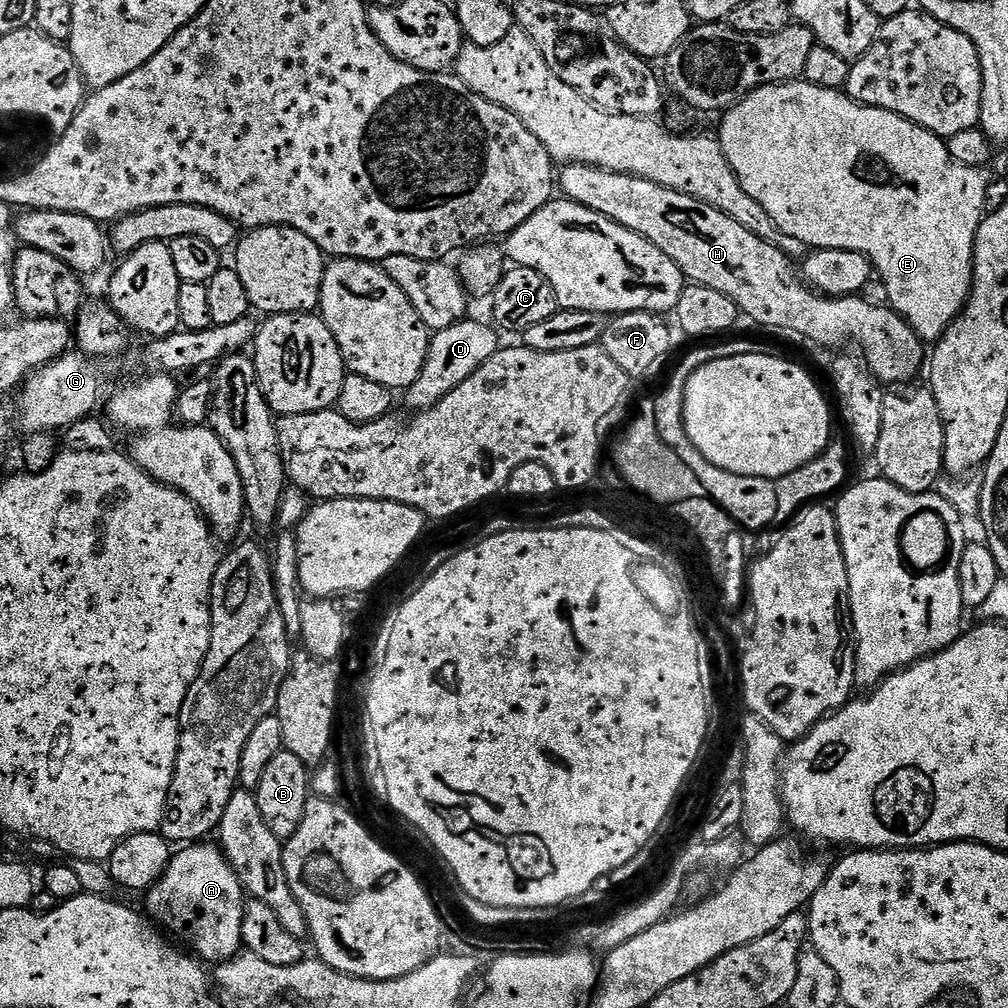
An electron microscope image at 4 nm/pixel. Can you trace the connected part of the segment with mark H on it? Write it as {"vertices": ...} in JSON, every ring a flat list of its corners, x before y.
{"vertices":[[588,164,561,167,558,188,575,204,585,204,646,237,678,265,691,283,726,294,743,315,745,312,764,328,781,328,824,348,840,348,847,340,853,340,860,344,859,355,868,371,884,386,904,384,919,374,923,364,925,367,925,341,891,307,875,308,860,300,864,298,859,295,825,298,817,294,802,279,783,247,766,243,722,210,698,198,637,176,591,168]]}

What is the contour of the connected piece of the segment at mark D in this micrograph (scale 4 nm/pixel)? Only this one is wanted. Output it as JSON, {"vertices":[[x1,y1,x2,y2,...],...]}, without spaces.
{"vertices":[[472,319,459,320,454,322,454,326,437,328,431,333,422,374,418,374,418,382,414,382,403,393,404,400,412,407,413,413,424,412,442,398,446,398,446,394,462,386,466,378,473,376,495,352,500,351,501,333,491,323,483,324,480,320]]}

